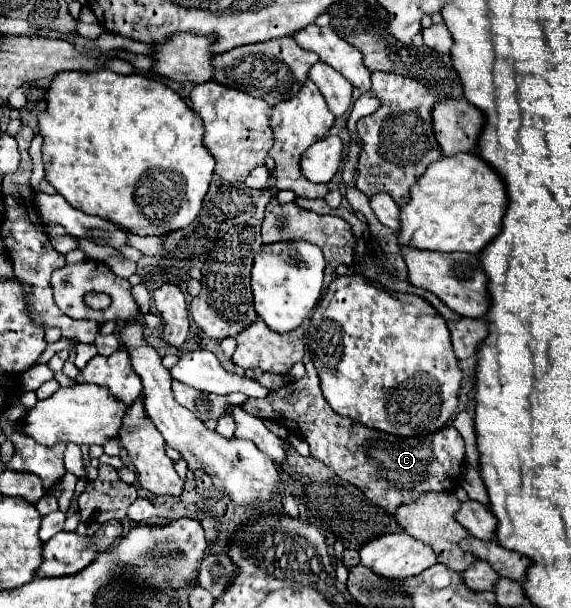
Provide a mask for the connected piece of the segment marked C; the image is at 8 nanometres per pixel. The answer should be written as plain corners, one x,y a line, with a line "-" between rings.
311,362
301,380
293,380
283,388
269,392
263,400
249,398
241,406
261,420
275,420
285,428
289,426
297,438
305,438
313,458
327,464
339,478
357,486
371,502
391,514
395,514
401,504
415,502
423,492
453,492
459,484
463,436
453,426
445,426
425,436
399,438
353,422
351,418
343,418
335,414
323,398
319,376

